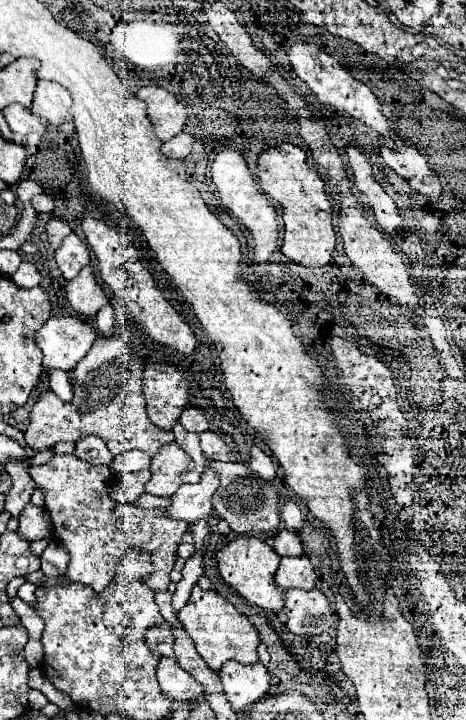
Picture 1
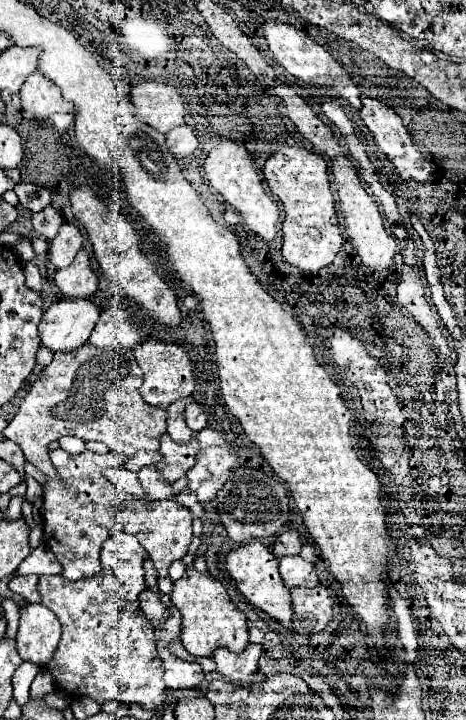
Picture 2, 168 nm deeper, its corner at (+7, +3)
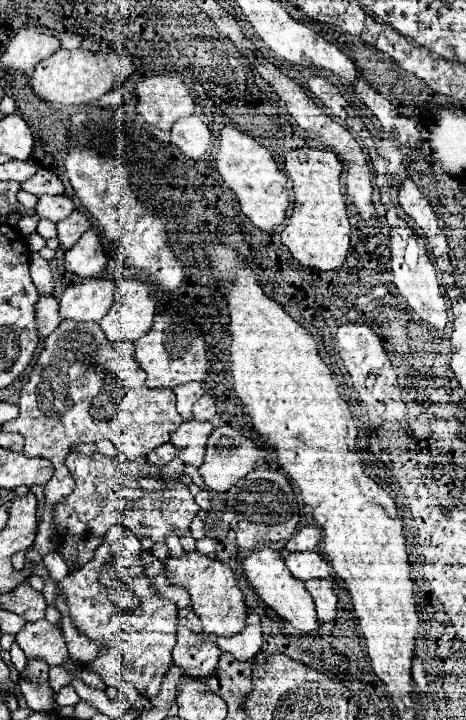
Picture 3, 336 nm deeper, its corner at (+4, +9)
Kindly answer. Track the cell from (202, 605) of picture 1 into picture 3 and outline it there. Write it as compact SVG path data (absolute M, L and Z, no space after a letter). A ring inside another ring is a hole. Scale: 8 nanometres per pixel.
M192 551L192 553L184 553L178 559L170 557L166 561L164 569L166 569L166 577L168 577L168 581L172 581L172 585L180 585L182 589L188 591L190 607L202 623L200 639L214 641L220 635L234 637L236 633L240 633L246 627L248 609L244 603L244 595L238 589L234 571L228 565L224 565L216 559L210 559L206 555L200 555L198 551Z

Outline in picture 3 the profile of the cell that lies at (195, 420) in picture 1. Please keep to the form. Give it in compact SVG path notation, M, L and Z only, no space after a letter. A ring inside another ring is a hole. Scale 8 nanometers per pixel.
M208 395L200 397L200 399L194 403L192 413L194 413L194 419L196 419L196 421L212 421L214 415L216 415L216 405L214 405L212 397L208 397Z

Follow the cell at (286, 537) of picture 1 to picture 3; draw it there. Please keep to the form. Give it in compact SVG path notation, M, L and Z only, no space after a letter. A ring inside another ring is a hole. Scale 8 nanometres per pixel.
M306 525L302 527L288 543L286 543L286 549L290 553L294 551L312 551L318 547L318 541L320 541L320 529L314 527L314 525Z

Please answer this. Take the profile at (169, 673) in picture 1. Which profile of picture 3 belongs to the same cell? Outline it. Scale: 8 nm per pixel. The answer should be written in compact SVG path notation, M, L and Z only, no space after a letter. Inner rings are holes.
M190 607L178 609L178 627L176 627L176 645L172 649L172 659L180 669L184 669L184 677L202 679L214 673L218 657L222 651L212 641L202 641L198 635L202 633L200 621Z

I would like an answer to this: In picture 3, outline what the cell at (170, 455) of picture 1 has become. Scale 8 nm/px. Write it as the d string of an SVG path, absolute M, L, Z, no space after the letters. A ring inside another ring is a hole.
M184 421L176 431L170 433L170 443L176 445L178 457L184 465L200 467L204 461L206 439L212 433L214 425L208 421Z

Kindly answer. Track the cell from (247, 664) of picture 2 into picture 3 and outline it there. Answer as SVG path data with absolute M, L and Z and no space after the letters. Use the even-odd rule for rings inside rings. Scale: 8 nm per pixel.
M246 625L242 633L234 637L218 637L216 645L220 651L228 651L236 661L252 661L262 647L262 631L260 625Z

